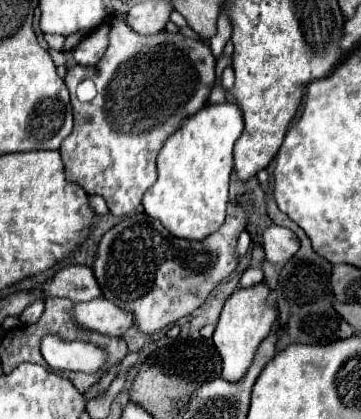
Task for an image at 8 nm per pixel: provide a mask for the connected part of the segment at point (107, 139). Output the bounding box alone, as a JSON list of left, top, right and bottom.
[61,21,215,217]

